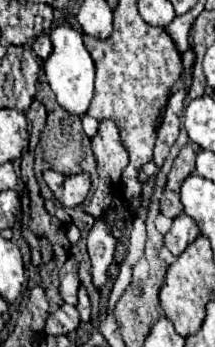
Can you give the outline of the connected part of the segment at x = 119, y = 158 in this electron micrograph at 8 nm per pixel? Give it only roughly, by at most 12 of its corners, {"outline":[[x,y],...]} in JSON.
{"outline":[[99,121],[91,137],[99,185],[85,211],[101,217],[129,159],[119,129]]}

